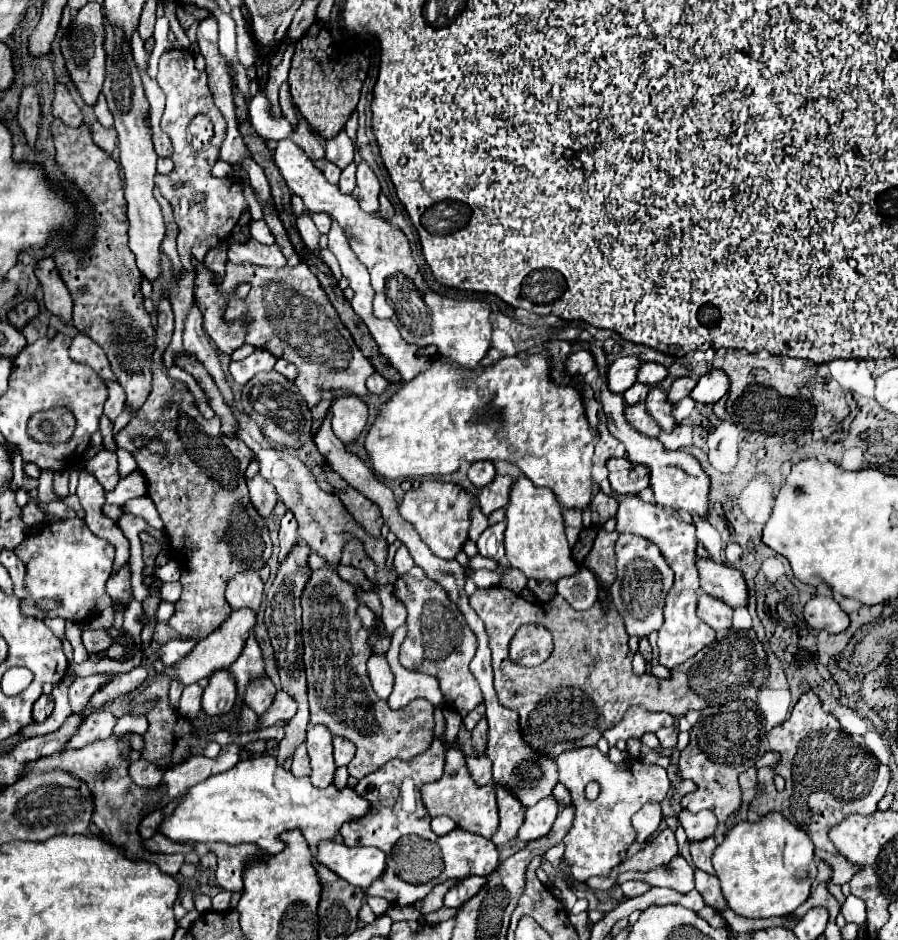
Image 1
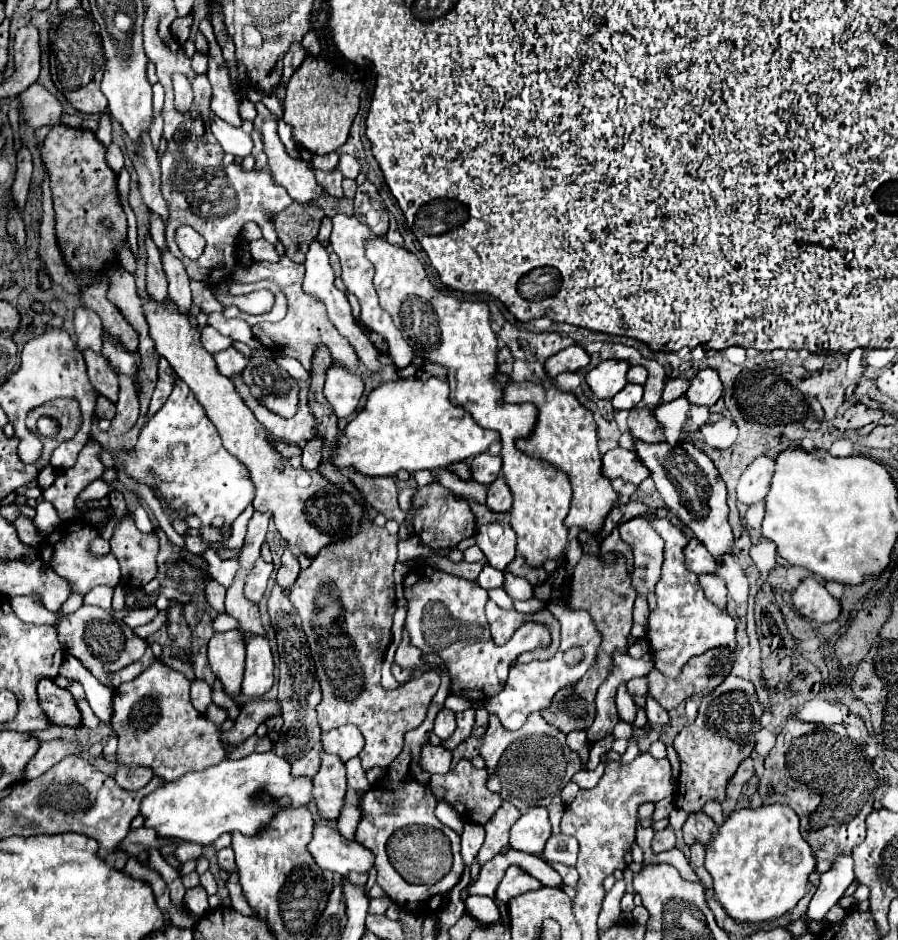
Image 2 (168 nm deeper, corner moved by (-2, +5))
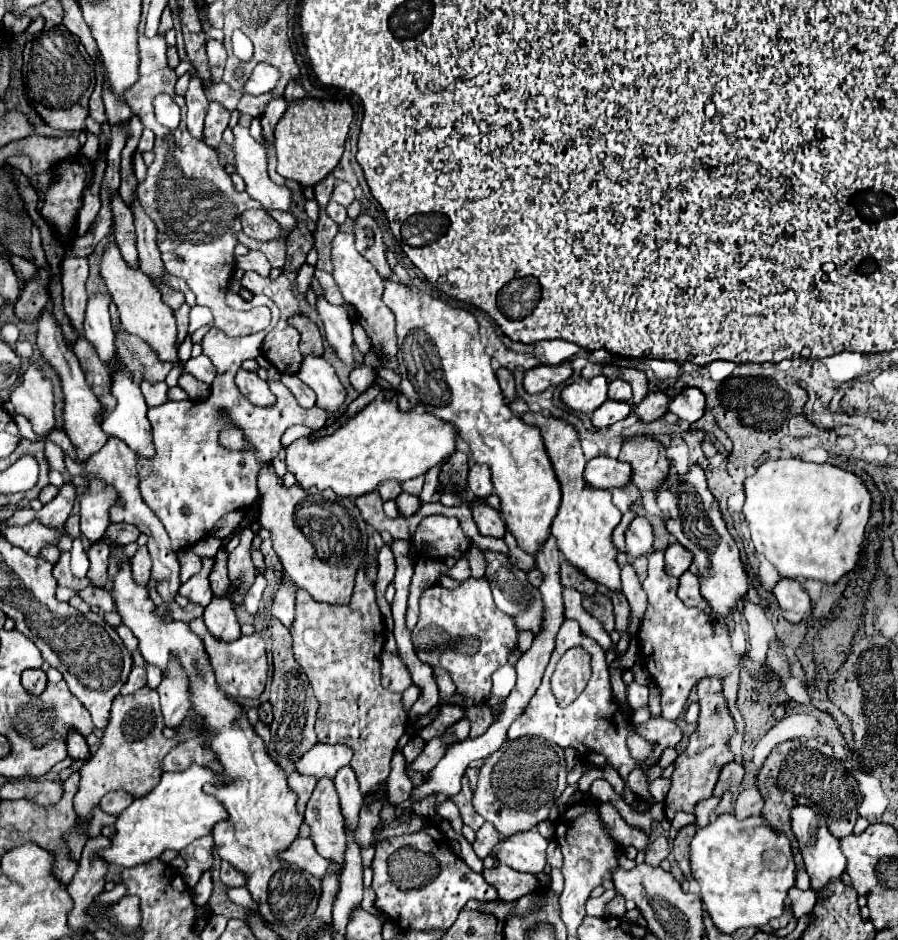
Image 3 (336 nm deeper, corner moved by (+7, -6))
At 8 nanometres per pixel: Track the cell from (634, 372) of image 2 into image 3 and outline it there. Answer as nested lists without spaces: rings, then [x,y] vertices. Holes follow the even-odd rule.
[[[614,380],[608,386],[608,398],[618,400],[618,402],[630,402],[632,400],[632,388],[624,380]]]

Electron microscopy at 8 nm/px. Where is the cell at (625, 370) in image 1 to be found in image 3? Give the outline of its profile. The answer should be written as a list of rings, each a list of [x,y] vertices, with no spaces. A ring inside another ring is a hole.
[[[596,376],[592,380],[580,378],[568,384],[562,390],[560,398],[570,410],[592,414],[606,400],[606,392],[608,392],[608,380],[604,376]]]

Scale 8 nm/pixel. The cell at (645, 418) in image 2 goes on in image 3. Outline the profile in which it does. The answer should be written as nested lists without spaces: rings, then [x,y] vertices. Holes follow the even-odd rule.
[[[650,436],[628,438],[618,456],[632,468],[632,482],[640,492],[656,492],[670,472],[666,448]]]

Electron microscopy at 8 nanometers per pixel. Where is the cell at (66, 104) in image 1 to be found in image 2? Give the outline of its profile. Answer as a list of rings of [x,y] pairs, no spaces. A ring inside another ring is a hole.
[[[33,83],[19,95],[19,99],[25,109],[25,119],[29,121],[29,125],[45,127],[61,121],[61,101],[53,93],[49,93],[41,83]]]

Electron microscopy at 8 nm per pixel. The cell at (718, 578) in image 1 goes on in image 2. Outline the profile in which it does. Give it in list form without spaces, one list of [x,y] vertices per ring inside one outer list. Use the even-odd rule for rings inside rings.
[[[695,537],[685,547],[685,563],[687,563],[687,569],[691,569],[697,575],[717,573],[721,569],[721,565],[715,561],[715,557],[711,557],[711,553],[705,549],[705,545]]]

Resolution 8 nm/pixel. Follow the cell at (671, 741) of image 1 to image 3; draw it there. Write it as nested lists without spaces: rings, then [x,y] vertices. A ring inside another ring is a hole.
[[[630,682],[626,686],[626,698],[630,702],[630,706],[634,710],[642,708],[648,704],[648,686],[646,684],[638,684],[638,682]]]

